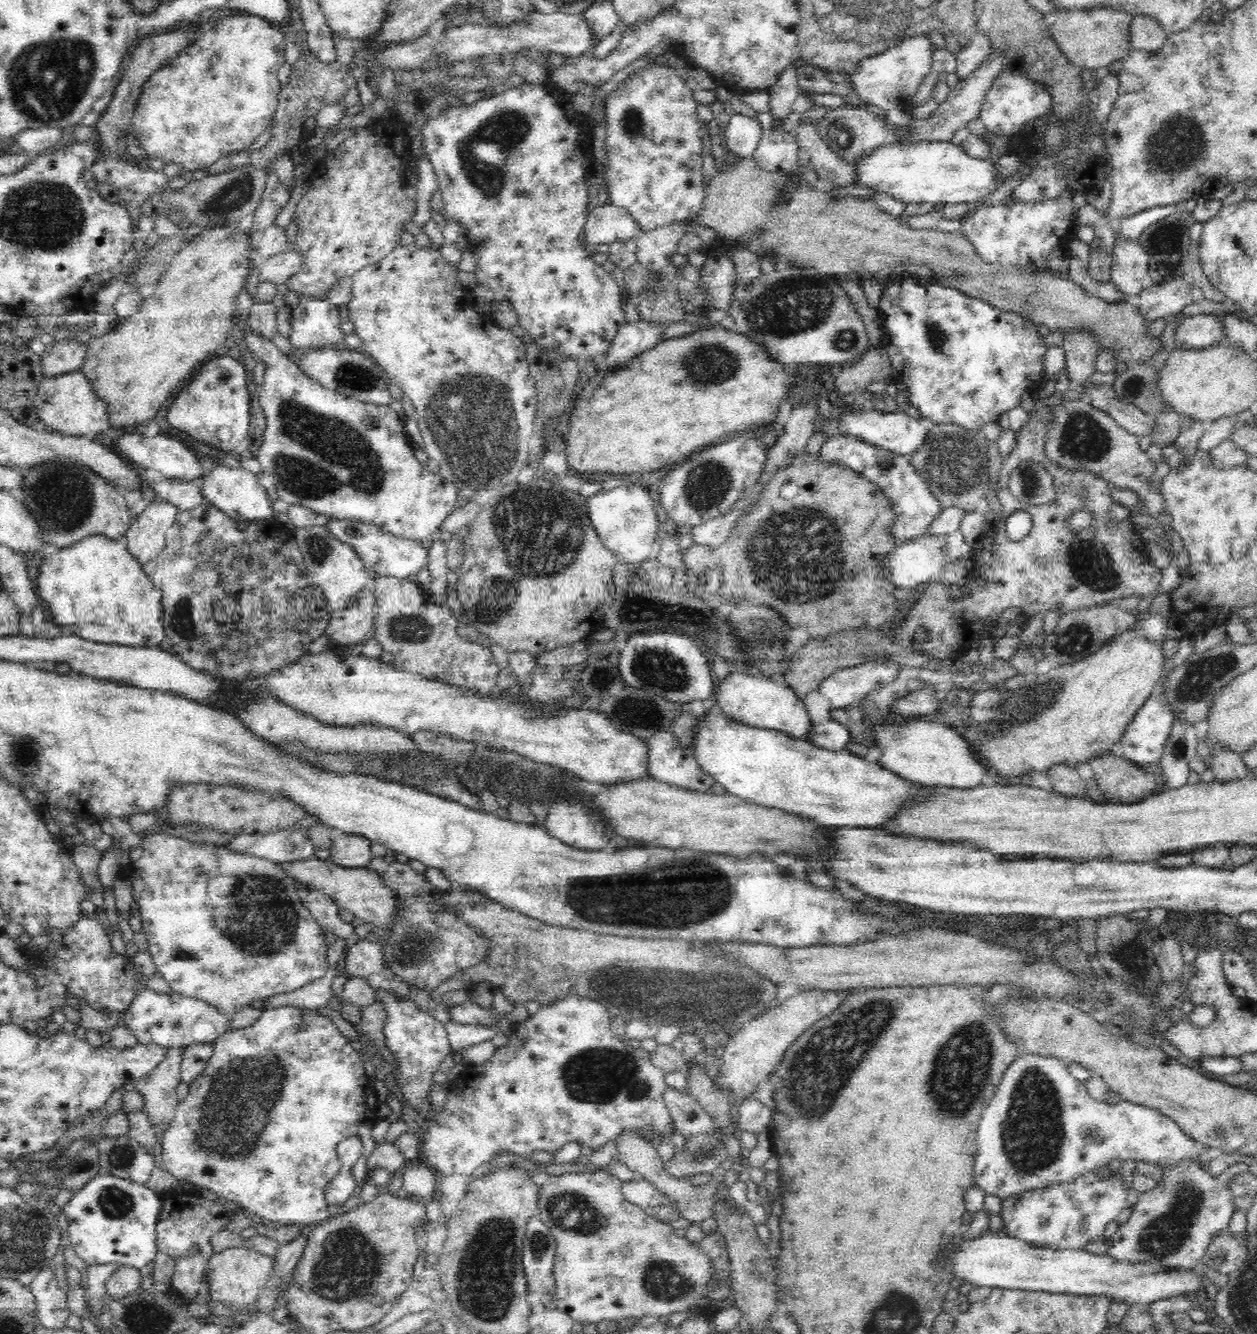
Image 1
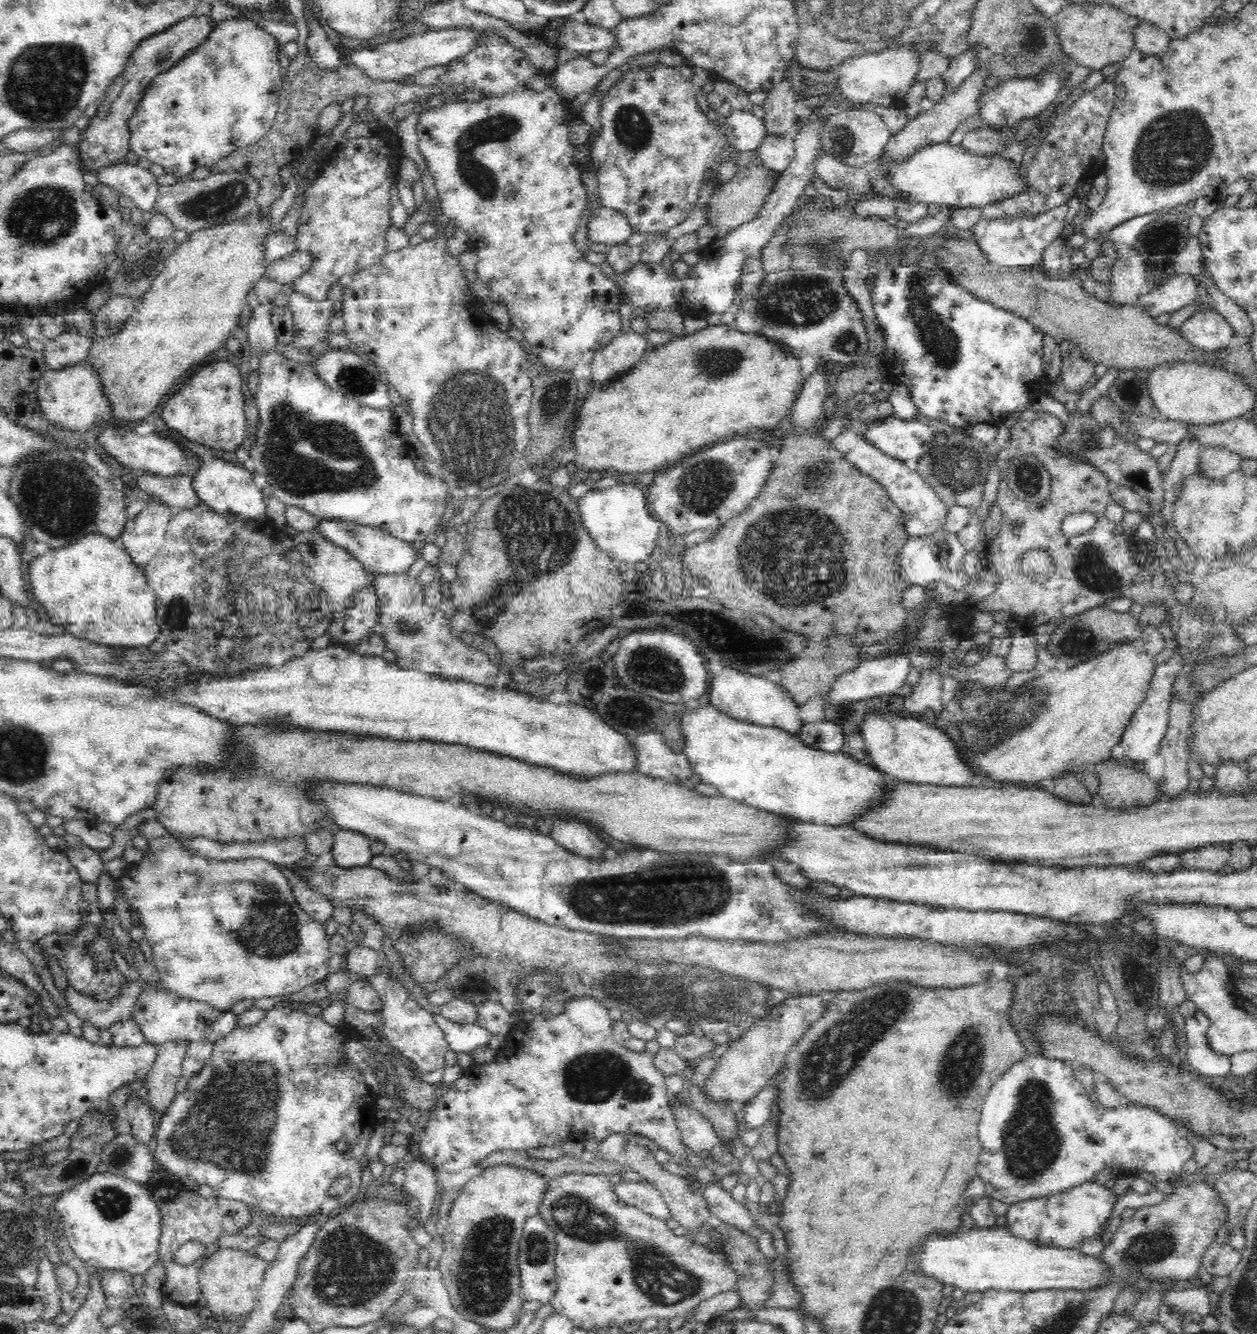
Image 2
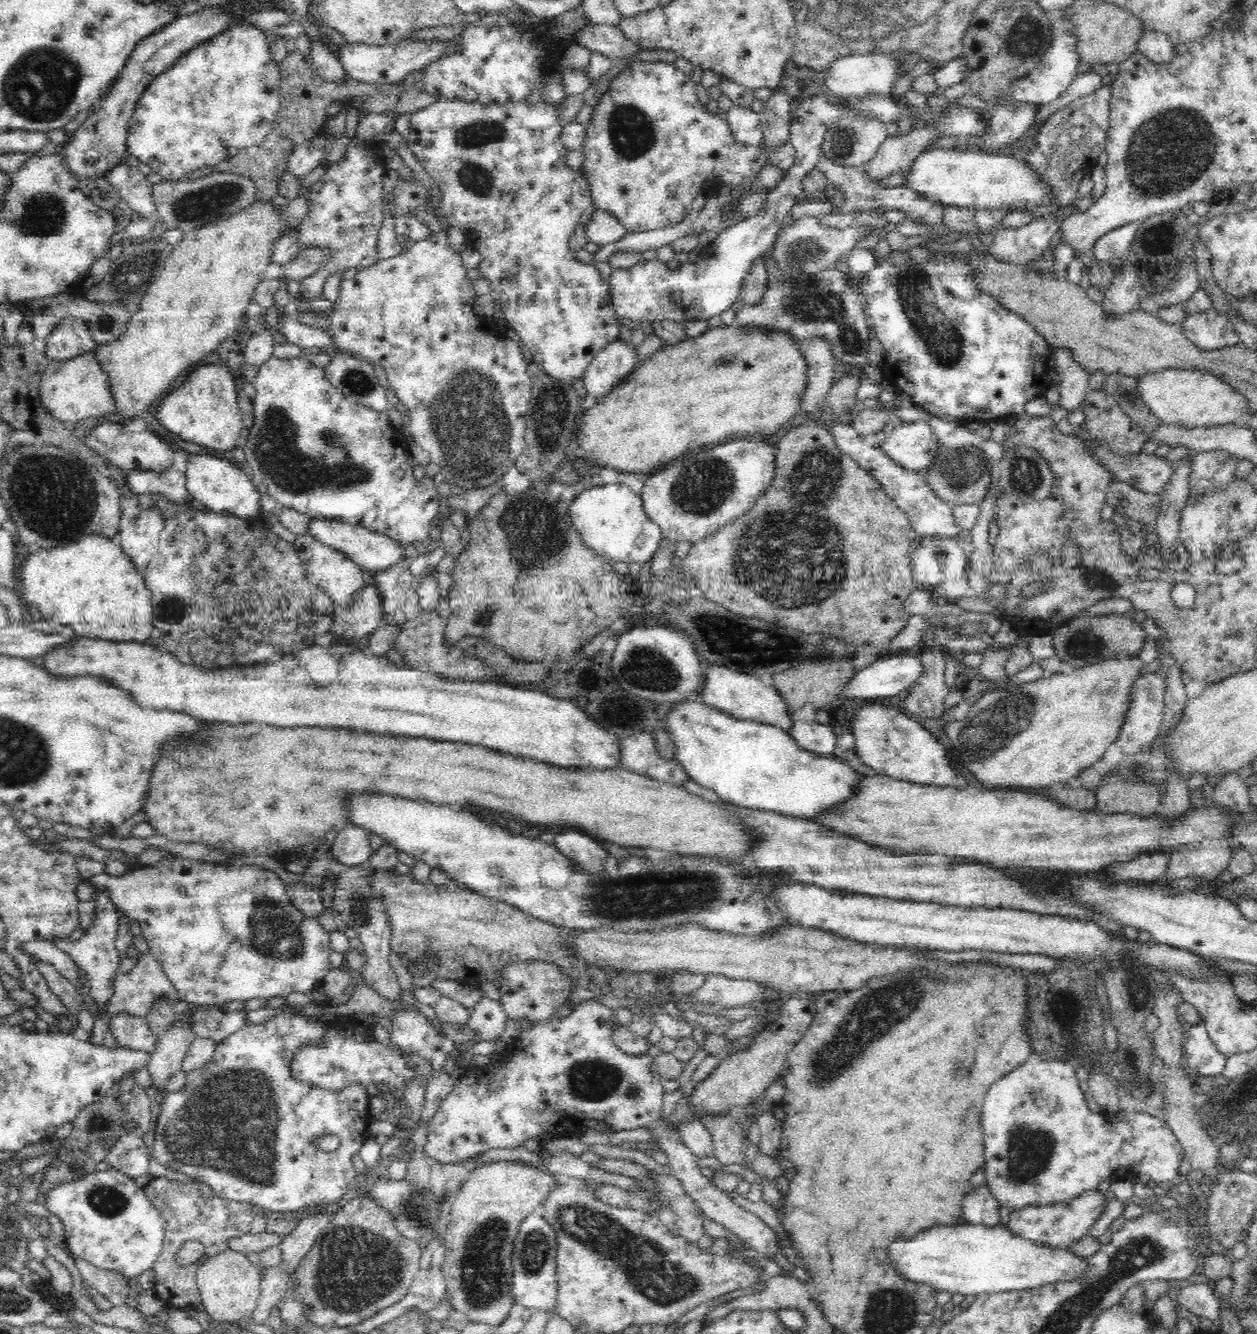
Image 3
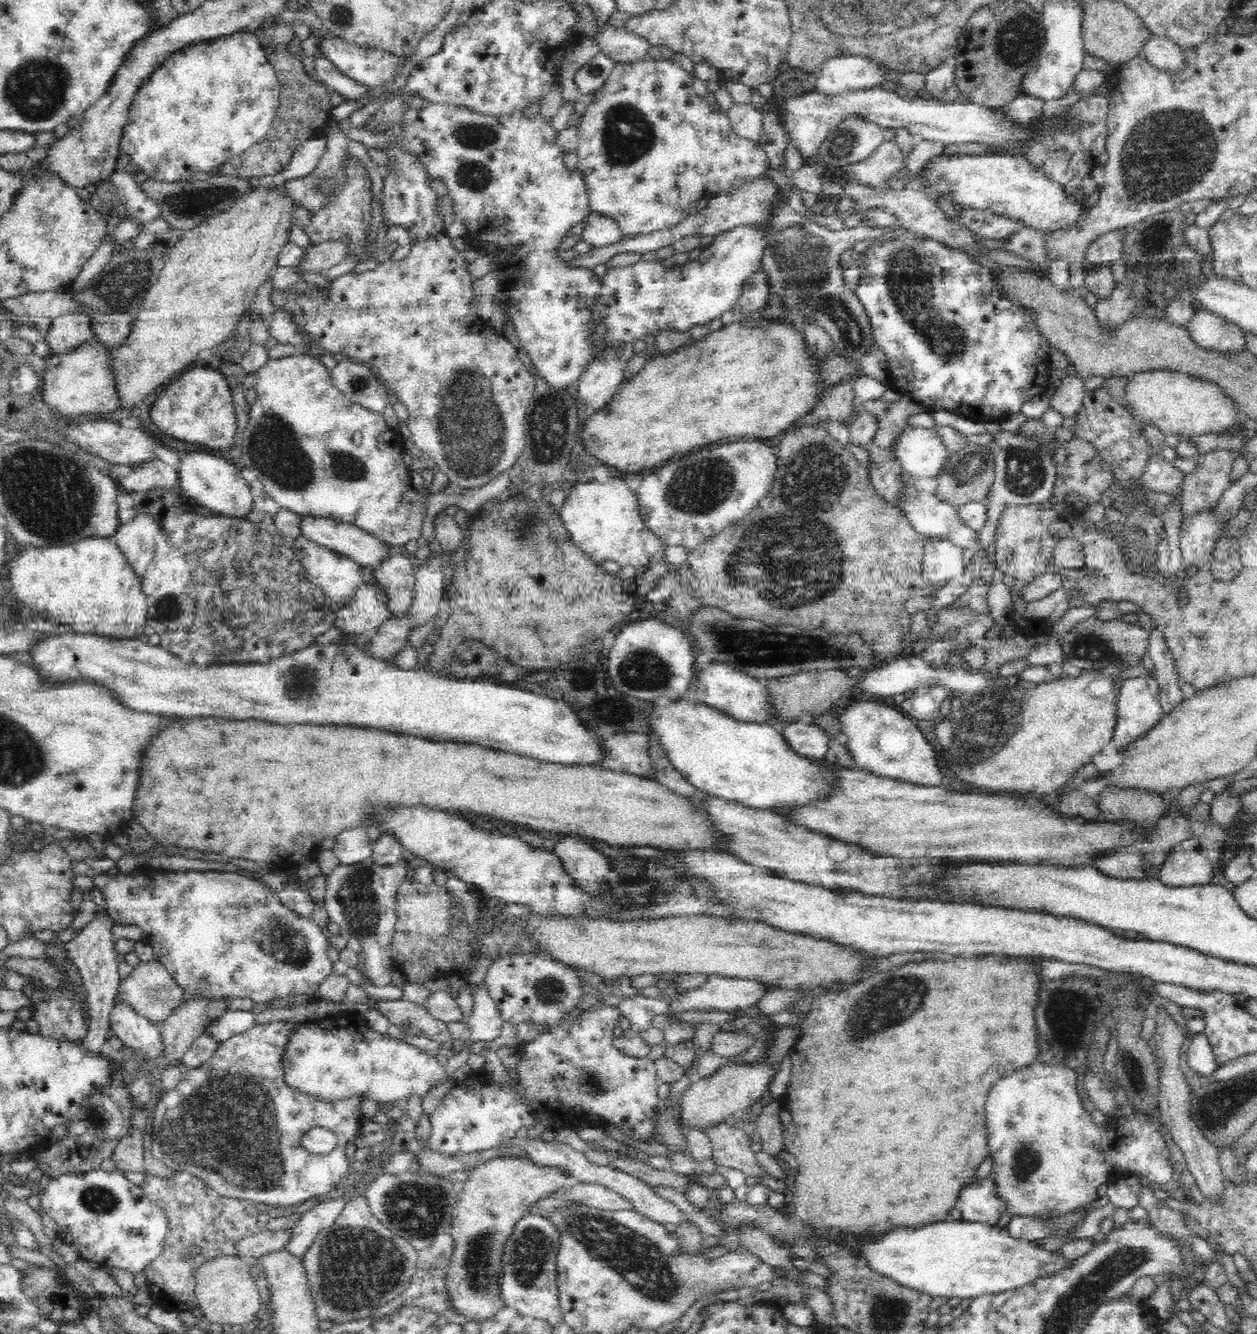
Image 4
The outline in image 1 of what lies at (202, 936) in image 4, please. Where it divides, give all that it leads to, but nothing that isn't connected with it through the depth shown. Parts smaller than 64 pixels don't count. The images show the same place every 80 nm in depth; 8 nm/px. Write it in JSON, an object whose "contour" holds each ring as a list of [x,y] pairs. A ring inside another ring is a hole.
{"contour":[[[163,832],[160,834],[146,833],[142,848],[144,853],[134,863],[134,877],[130,878],[132,898],[133,902],[139,906],[143,931],[148,939],[149,953],[153,958],[155,968],[162,974],[172,992],[207,1002],[213,1005],[218,1012],[231,1017],[241,1008],[248,1006],[252,1000],[262,1000],[275,994],[298,990],[326,974],[329,964],[326,960],[328,944],[324,937],[324,929],[301,901],[299,884],[278,864],[266,860],[264,857],[254,856],[252,853],[235,852],[226,845],[192,842]]]}

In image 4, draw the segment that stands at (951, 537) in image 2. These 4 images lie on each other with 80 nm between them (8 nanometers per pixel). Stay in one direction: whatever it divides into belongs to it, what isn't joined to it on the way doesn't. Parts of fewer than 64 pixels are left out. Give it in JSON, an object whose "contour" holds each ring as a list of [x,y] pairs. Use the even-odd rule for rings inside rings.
{"contour":[[[938,537],[928,538],[920,561],[921,577],[939,587],[958,572],[966,572],[963,552],[964,550],[952,541]]]}

